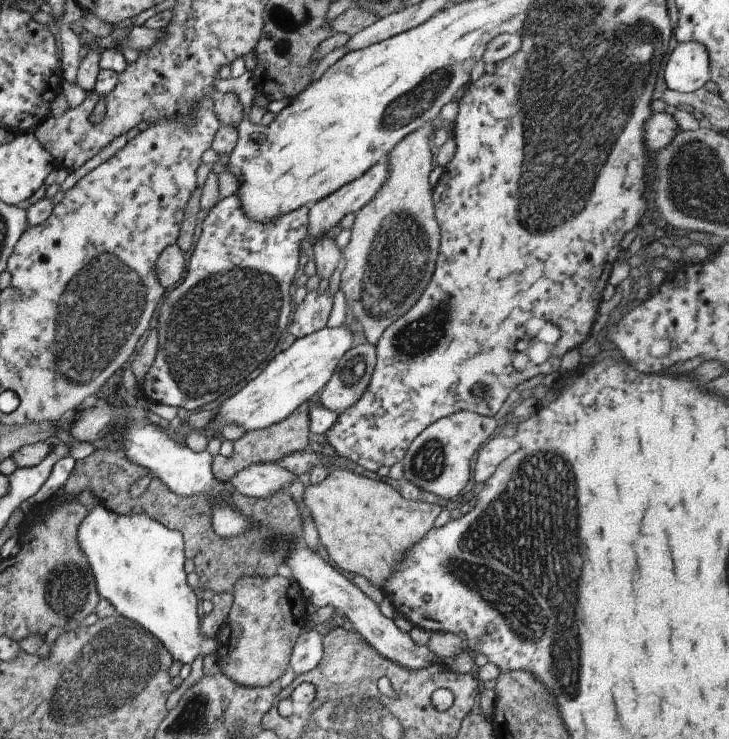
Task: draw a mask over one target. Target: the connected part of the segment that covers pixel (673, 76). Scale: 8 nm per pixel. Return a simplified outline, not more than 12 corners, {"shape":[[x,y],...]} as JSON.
{"shape":[[678,43],[664,70],[667,88],[702,89],[711,80],[706,47]]}

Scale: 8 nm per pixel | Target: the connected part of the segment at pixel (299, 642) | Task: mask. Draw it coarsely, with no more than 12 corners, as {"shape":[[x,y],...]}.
{"shape":[[316,628],[296,639],[289,662],[297,675],[323,657],[323,633]]}

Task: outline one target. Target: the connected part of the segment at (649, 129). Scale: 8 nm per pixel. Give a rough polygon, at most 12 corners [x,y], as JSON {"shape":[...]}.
{"shape":[[654,113],[647,150],[666,148],[680,131],[674,115]]}

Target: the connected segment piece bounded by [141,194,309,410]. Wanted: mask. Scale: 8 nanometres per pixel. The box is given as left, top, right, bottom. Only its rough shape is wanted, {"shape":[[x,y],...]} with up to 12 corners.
{"shape":[[234,194],[160,306],[152,403],[196,410],[268,362],[309,207]]}

